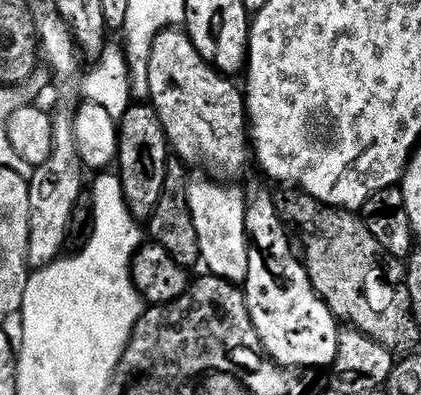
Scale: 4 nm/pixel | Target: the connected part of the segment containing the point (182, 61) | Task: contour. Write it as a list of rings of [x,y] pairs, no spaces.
[[[161,26],[154,32],[157,33],[152,33],[147,47],[149,57],[146,55],[143,60],[145,92],[165,132],[168,147],[172,151],[174,148],[189,164],[202,164],[225,176],[239,175],[245,164],[245,152],[247,156],[247,113],[242,89],[238,85],[236,88],[228,75],[218,72],[201,57],[184,27]]]

